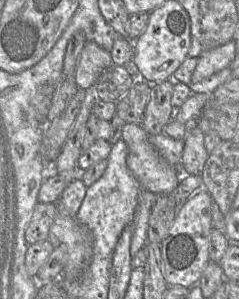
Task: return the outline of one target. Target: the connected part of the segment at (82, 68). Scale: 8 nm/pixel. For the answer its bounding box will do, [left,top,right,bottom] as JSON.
[75,41,113,90]

